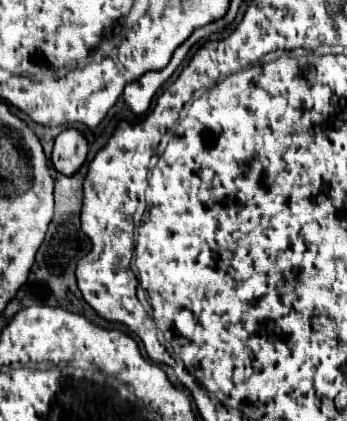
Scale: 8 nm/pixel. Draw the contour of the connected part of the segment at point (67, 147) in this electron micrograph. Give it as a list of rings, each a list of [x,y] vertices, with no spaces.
[[[66,129],[54,141],[50,163],[58,173],[74,175],[82,167],[86,153],[88,153],[88,143],[84,135],[76,129]]]

